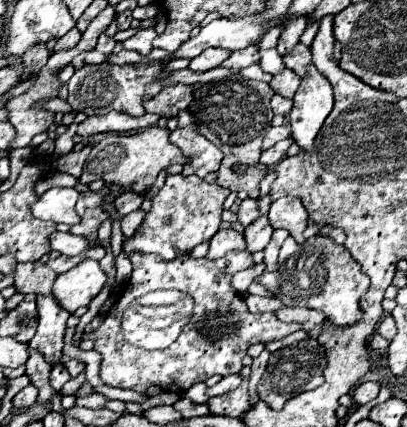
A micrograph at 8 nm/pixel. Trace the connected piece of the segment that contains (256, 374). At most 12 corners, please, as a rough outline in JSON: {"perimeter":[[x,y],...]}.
{"perimeter":[[267,348],[253,360],[249,390],[255,404],[257,398],[257,382],[265,372],[267,360],[271,352]]}

